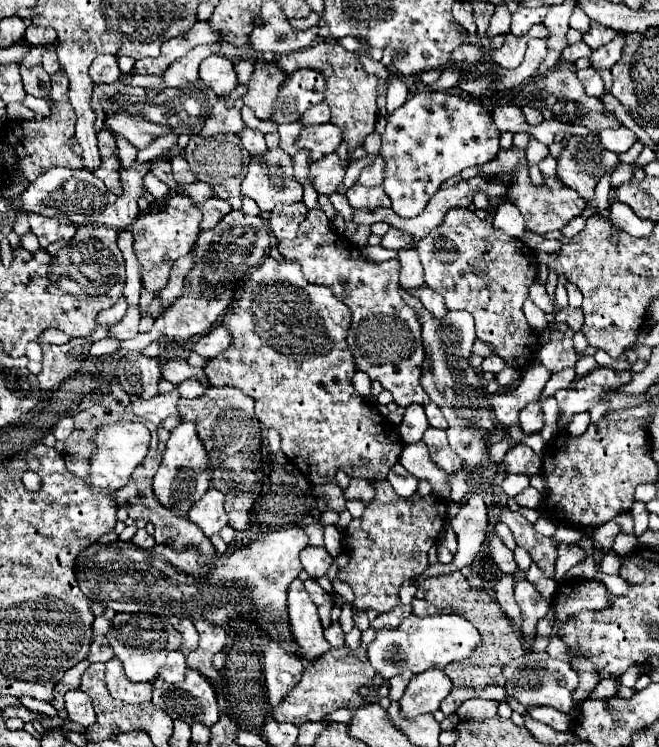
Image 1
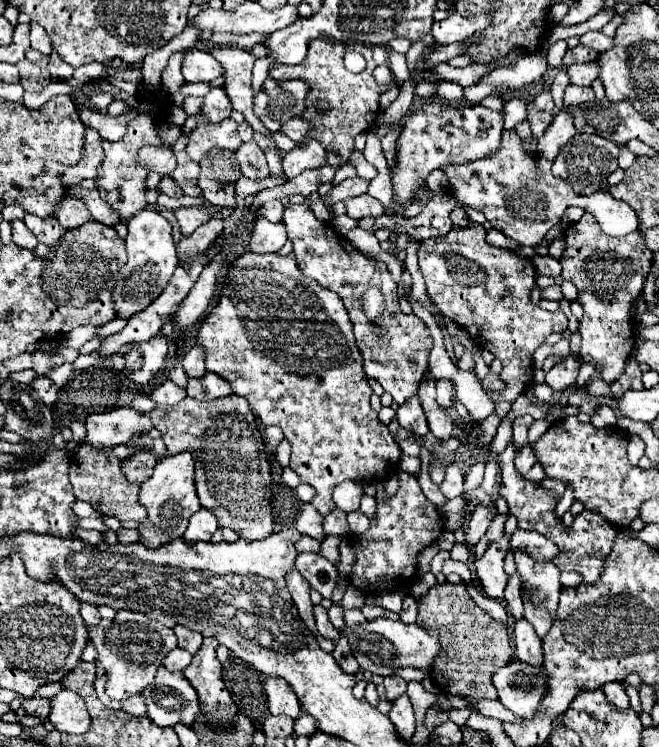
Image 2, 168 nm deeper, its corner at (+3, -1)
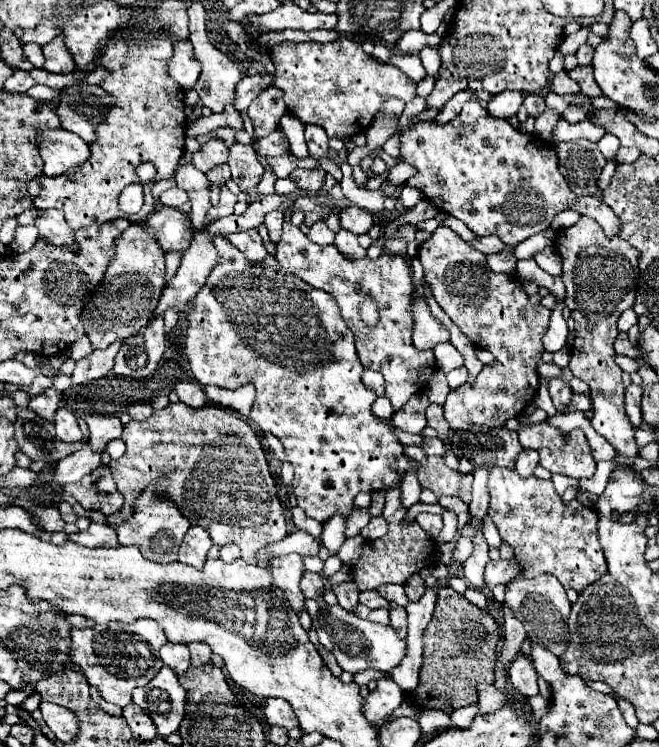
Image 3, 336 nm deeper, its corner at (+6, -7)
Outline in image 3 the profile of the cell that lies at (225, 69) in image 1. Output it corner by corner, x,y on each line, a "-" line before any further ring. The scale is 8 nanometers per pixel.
176,41
174,43
174,55
170,63
170,75
180,83
184,91
192,91
194,83
200,79
202,65
194,57
192,43
190,41

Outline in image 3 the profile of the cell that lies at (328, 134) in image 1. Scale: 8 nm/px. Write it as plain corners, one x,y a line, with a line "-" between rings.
296,167
292,173
290,173
290,179
296,181
296,185
308,193
318,193
324,185
324,177
326,177
326,171
324,169
302,169
302,167

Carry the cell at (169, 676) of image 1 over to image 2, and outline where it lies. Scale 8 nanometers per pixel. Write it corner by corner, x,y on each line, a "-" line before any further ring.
175,647
169,655
167,655
167,659
165,659
165,667
169,669
169,671
183,671
189,663
191,663
191,653
187,653
185,649
179,649
179,647

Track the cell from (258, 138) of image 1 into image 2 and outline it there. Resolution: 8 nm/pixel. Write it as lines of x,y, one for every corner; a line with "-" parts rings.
255,141
241,143
241,147
235,151
235,157
237,157
237,163
241,167
243,177
247,177
247,179
269,177
269,167
265,163
265,153

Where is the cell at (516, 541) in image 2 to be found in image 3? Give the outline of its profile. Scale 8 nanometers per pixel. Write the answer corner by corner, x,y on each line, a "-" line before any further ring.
500,559
500,561
490,561
488,567
486,567
486,573
484,573
484,579
488,583
488,587
494,587
498,583
508,583
510,579
522,575
522,565
514,559
514,561
506,561
506,559

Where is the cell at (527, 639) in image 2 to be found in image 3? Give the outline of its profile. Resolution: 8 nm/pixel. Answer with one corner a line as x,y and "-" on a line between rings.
522,651
512,661
512,665
508,669
508,677
510,677
510,683
514,685
514,689
520,695
524,695
524,697
538,695
538,683
536,683
538,675
536,675
536,669
534,669
532,661

